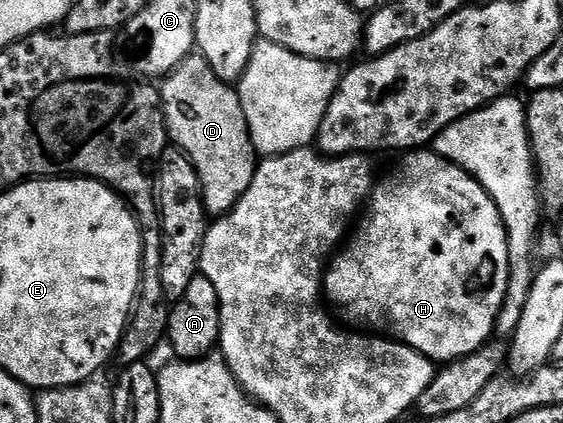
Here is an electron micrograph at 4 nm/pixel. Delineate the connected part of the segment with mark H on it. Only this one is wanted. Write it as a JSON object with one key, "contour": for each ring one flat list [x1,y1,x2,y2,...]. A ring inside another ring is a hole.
{"contour":[[415,149,403,154,401,159,402,164,391,175,386,175,383,179,381,176,375,182,374,189,370,192,370,198,365,204,364,214,361,216,362,224,358,228,356,228,357,226,353,228,348,242,329,260,324,271,324,299,332,311,332,306,334,306,333,314,347,328,361,329,366,333,377,333,379,336,405,343,406,346,411,347,414,351,419,351,427,359,445,365,453,363,455,359,463,359,465,355,470,355,476,349,485,347,495,334,498,326,498,314,502,308,510,280,506,227,502,223,502,218,492,197,462,167,457,167,455,163,449,163,443,155,433,149]]}

